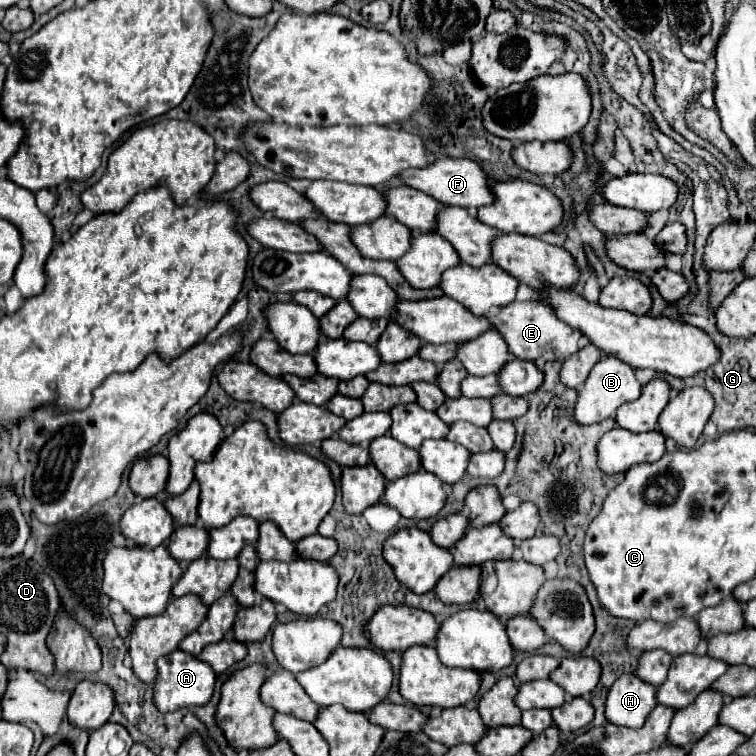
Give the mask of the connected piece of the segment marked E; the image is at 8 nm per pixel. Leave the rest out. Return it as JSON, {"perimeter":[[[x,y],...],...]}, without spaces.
{"perimeter":[[[512,302],[500,308],[498,312],[492,312],[488,318],[494,324],[494,328],[504,336],[512,356],[520,360],[540,360],[540,358],[542,360],[566,360],[568,356],[580,350],[578,340],[582,338],[582,332],[562,322],[550,304]]]}

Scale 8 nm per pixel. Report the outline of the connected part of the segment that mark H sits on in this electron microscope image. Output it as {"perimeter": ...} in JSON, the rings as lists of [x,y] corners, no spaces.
{"perimeter":[[[626,674],[612,684],[606,696],[606,718],[618,726],[640,728],[656,704],[656,688],[636,674]]]}

